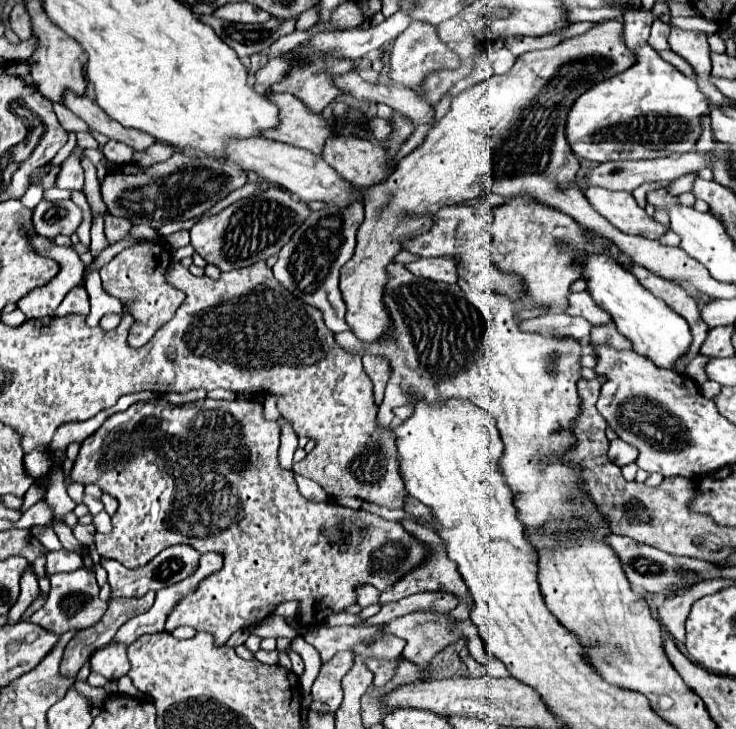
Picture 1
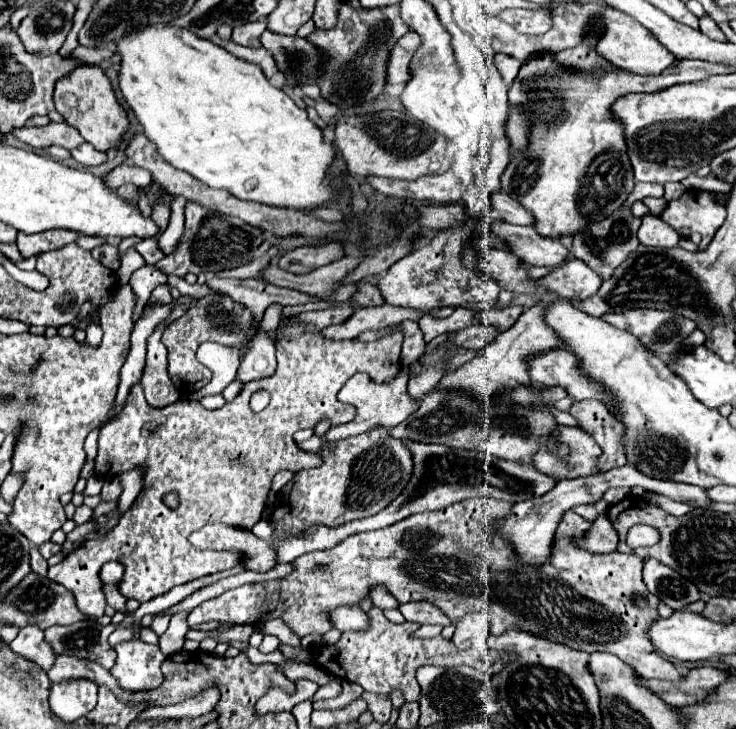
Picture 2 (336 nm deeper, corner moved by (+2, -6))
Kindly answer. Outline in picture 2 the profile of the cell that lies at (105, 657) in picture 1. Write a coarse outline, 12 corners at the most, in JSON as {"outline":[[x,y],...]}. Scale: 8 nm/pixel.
{"outline":[[139,640],[115,646],[111,674],[123,690],[163,682],[159,646]]}

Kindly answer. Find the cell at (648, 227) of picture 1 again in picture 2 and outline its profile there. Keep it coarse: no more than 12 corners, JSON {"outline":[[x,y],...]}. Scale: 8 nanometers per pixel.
{"outline":[[645,214],[637,236],[643,246],[673,248],[679,234],[659,216]]}

